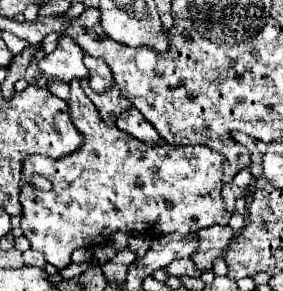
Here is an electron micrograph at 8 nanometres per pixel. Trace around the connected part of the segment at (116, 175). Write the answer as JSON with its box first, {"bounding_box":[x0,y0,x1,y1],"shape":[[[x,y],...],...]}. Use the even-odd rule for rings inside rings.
{"bounding_box":[20,80,230,270],"shape":[[[78,80],[70,82],[70,100],[68,100],[68,106],[70,106],[70,118],[72,118],[74,126],[76,126],[78,132],[84,136],[82,148],[74,150],[74,154],[68,154],[66,158],[60,158],[60,160],[52,160],[52,158],[40,156],[40,154],[34,154],[34,156],[26,158],[26,162],[24,162],[24,176],[26,176],[26,180],[24,180],[24,186],[22,186],[22,192],[20,192],[20,202],[22,202],[22,224],[20,224],[20,228],[22,228],[24,236],[30,240],[32,248],[38,250],[38,252],[42,252],[42,254],[46,256],[46,262],[48,262],[48,264],[52,264],[52,266],[56,266],[58,270],[62,270],[62,268],[66,268],[66,266],[72,262],[70,256],[72,256],[72,252],[74,252],[76,248],[86,248],[86,246],[90,246],[90,244],[100,244],[100,238],[102,238],[102,240],[108,240],[108,238],[110,238],[112,234],[116,234],[116,232],[126,232],[126,234],[138,232],[138,234],[142,234],[142,236],[164,236],[164,234],[172,234],[172,232],[178,232],[178,234],[198,232],[198,230],[202,230],[202,228],[206,228],[206,226],[212,226],[212,224],[228,224],[230,212],[228,212],[228,208],[224,206],[224,200],[222,200],[222,174],[224,174],[224,156],[222,156],[222,154],[210,150],[208,146],[200,146],[200,144],[196,144],[196,146],[174,146],[174,144],[150,146],[150,144],[146,144],[146,142],[142,142],[142,140],[136,140],[134,136],[130,136],[130,134],[118,130],[116,126],[104,124],[102,118],[98,116],[98,110],[94,108],[94,104],[90,102],[90,98],[88,98],[88,96],[84,94],[84,90],[80,88],[80,82],[78,82]],[[32,174],[46,176],[46,178],[50,180],[50,184],[52,184],[52,190],[48,190],[48,192],[36,192],[36,190],[32,190],[32,188],[28,186],[28,178],[30,178]]]}

